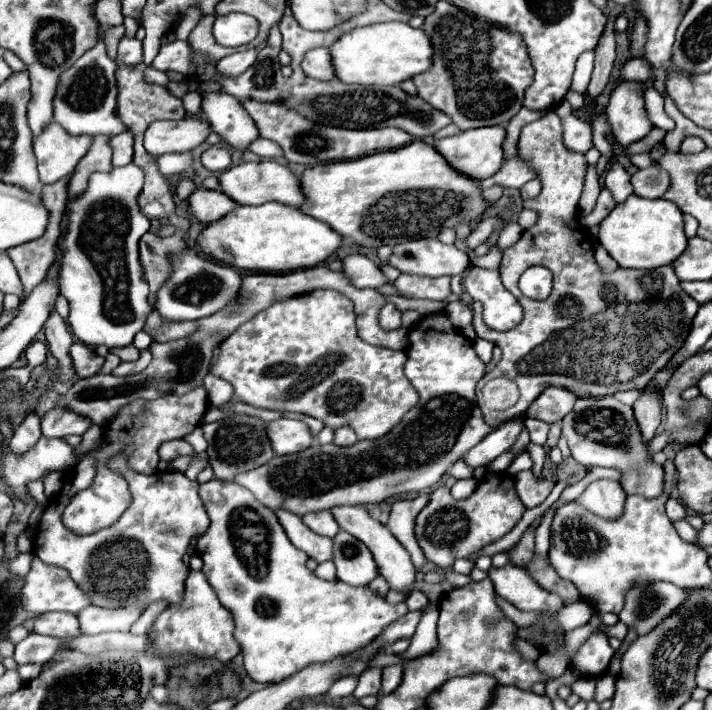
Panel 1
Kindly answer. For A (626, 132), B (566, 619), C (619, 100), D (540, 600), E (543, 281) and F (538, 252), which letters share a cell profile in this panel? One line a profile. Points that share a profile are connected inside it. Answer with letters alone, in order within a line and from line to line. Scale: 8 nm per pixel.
A C
B
D
E
F

